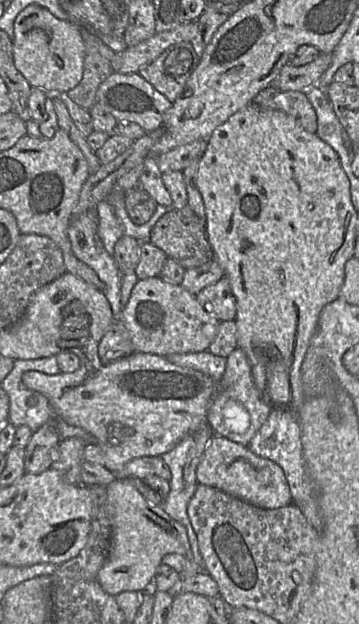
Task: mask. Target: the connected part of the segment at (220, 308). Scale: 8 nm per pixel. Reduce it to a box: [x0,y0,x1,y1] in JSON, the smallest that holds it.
[196,276,236,322]

